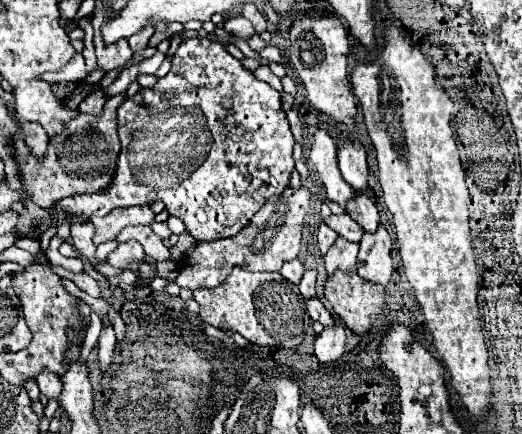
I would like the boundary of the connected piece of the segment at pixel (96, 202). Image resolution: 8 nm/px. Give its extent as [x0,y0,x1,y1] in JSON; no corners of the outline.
[33,37,295,241]

